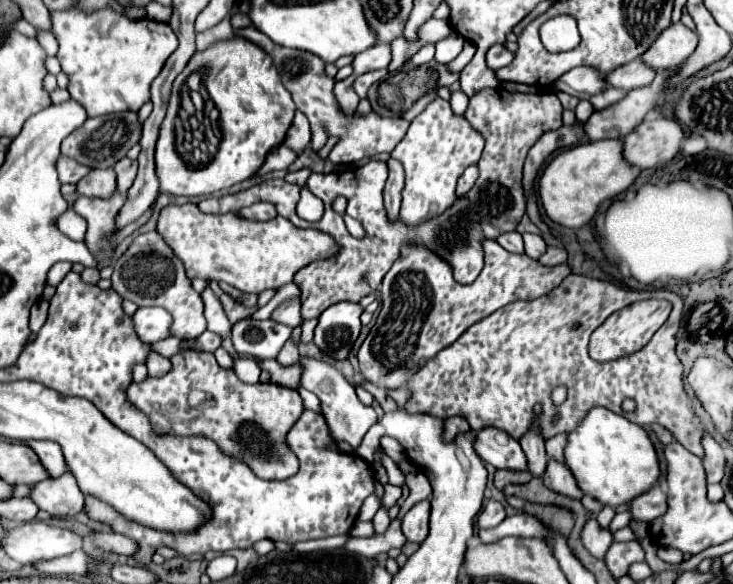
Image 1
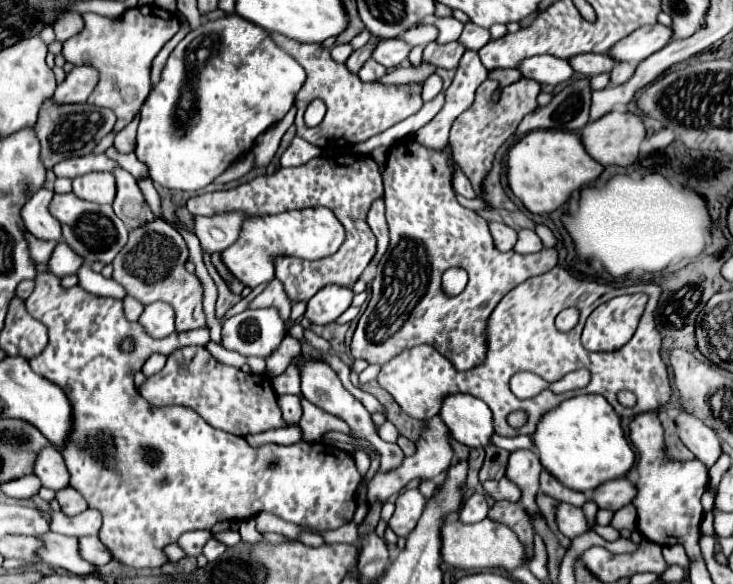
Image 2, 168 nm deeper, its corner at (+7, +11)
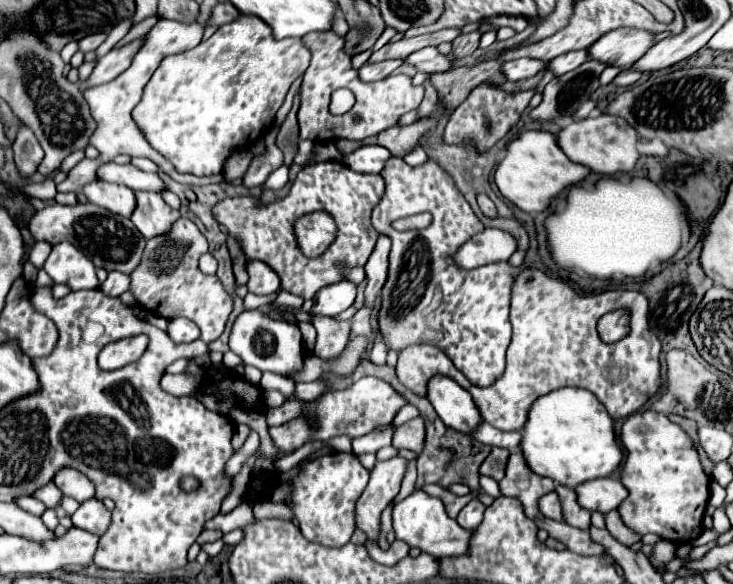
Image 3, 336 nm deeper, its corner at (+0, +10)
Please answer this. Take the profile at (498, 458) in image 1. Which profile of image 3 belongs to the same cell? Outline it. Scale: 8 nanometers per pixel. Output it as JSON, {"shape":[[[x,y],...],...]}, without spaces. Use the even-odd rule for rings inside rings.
{"shape":[[[433,375],[429,379],[427,399],[447,427],[471,433],[479,423],[483,423],[471,395],[453,379],[447,379],[447,375]]]}

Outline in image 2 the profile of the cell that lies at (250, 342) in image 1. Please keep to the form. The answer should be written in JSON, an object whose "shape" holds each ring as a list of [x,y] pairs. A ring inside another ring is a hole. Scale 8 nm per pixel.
{"shape":[[[276,308],[244,310],[228,320],[222,328],[222,346],[242,356],[270,356],[284,338],[284,320]]]}

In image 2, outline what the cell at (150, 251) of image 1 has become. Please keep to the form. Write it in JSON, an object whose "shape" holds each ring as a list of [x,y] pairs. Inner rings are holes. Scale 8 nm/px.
{"shape":[[[152,220],[138,230],[130,230],[128,244],[122,248],[118,258],[114,258],[112,278],[142,304],[150,304],[156,300],[168,302],[176,314],[176,332],[186,332],[202,328],[206,324],[202,310],[202,284],[196,274],[186,272],[186,260],[188,246],[182,234],[164,220]]]}

